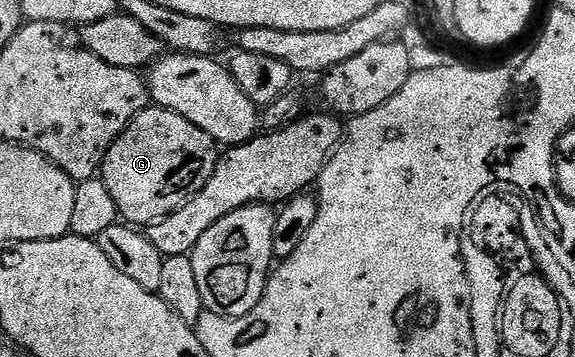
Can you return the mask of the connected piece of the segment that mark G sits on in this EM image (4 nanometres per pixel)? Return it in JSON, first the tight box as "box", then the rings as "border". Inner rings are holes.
{"box":[102,105,221,228],"border":[[[158,105],[143,110],[110,144],[110,148],[104,157],[102,177],[106,188],[110,188],[110,196],[118,208],[120,218],[125,223],[137,228],[147,228],[153,222],[160,222],[170,212],[174,212],[186,200],[190,200],[214,176],[214,168],[218,164],[221,151],[218,144],[202,128],[190,124],[186,116],[178,116],[178,112],[163,110]]]}

